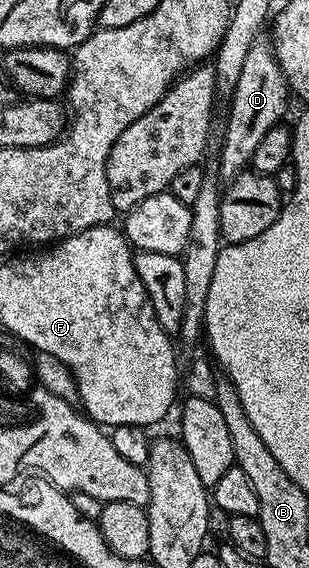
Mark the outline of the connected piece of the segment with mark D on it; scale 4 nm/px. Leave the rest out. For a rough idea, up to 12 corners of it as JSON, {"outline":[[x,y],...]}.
{"outline":[[272,41],[251,44],[216,171],[246,173],[291,91]]}

